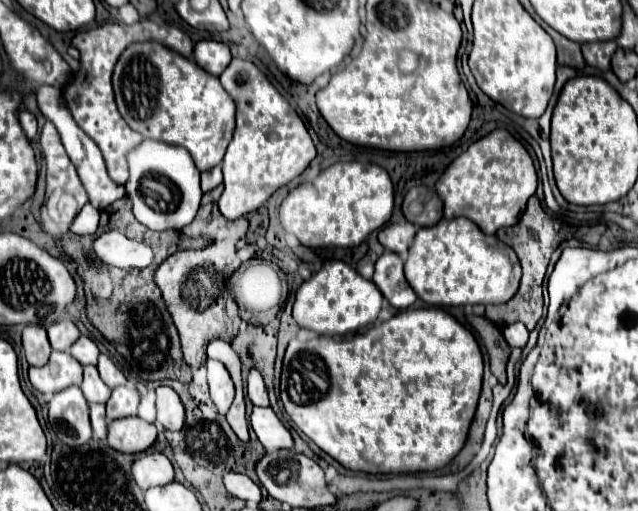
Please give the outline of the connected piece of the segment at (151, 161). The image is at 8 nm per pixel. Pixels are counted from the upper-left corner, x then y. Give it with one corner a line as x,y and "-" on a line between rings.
143,139
141,145
127,153
127,165
129,179
125,183
125,193
133,203
133,213
139,223
151,231
181,231
195,219
201,201
199,169
195,169
195,163
185,149

